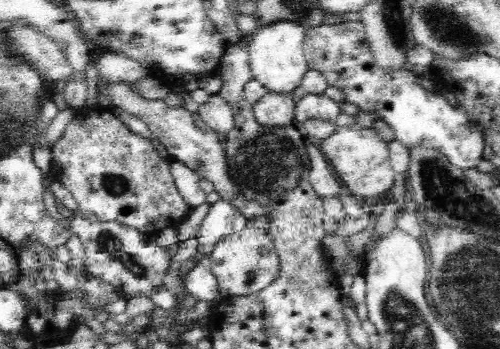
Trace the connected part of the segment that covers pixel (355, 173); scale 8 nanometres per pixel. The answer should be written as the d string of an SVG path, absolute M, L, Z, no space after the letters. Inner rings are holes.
M354 124L351 127L337 127L336 132L331 137L317 143L321 153L326 155L326 160L330 161L330 166L336 169L338 177L344 181L352 195L364 195L364 197L378 197L386 193L394 185L394 171L390 167L389 145L386 144L372 128L360 128Z

